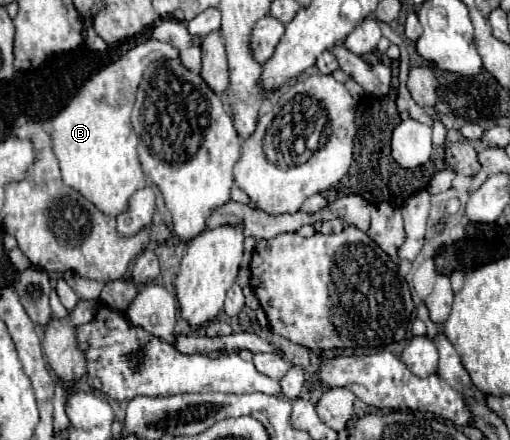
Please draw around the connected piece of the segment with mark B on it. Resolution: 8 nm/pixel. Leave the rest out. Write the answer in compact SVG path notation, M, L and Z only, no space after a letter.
M161 41L135 45L121 59L93 75L71 103L53 119L51 145L59 159L63 181L111 217L123 213L131 193L149 183L137 157L139 139L131 127L131 109L147 65L159 57L179 61L179 49Z

